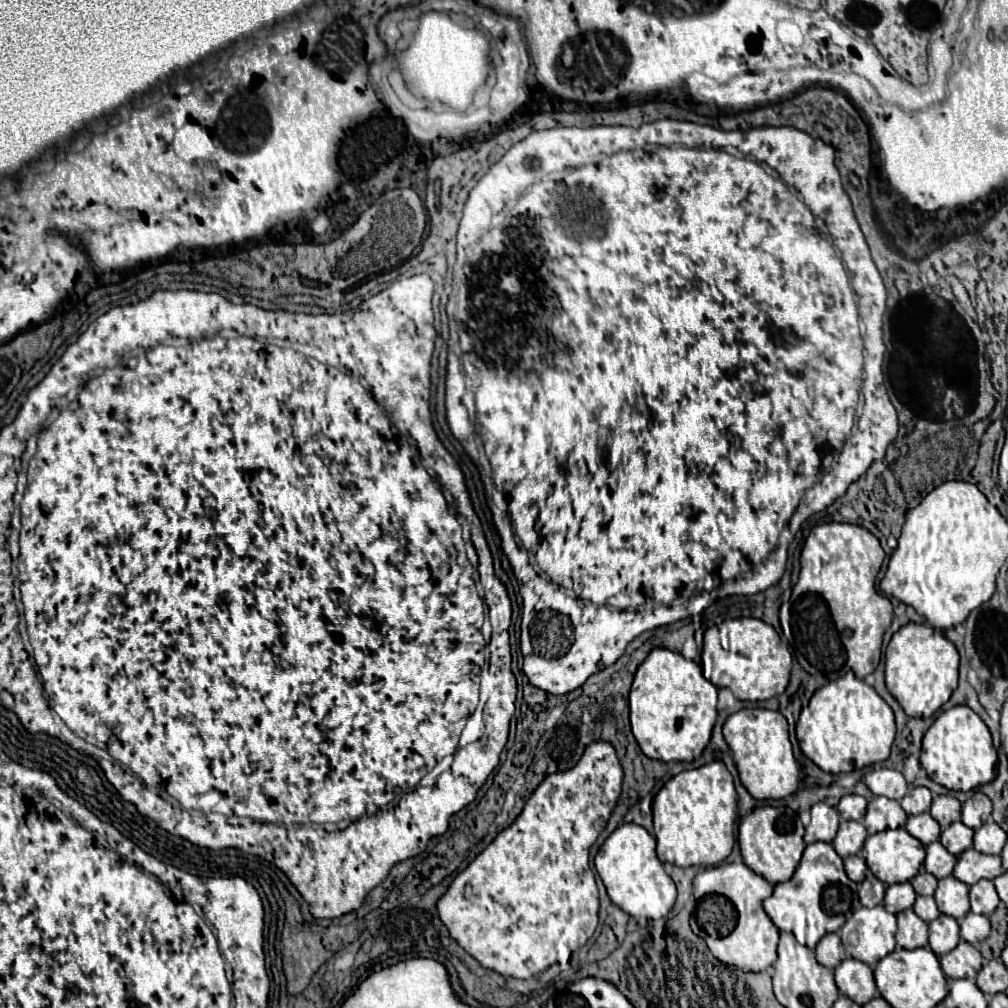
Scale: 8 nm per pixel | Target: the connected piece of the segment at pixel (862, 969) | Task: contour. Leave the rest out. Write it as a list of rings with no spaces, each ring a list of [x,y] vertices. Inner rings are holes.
[[[851,957],[845,959],[835,967],[833,975],[839,991],[851,1001],[855,1001],[857,1005],[865,1005],[877,995],[871,967],[857,959],[851,959]]]

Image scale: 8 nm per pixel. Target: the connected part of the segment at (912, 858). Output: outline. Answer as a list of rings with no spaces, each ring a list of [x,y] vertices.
[[[887,829],[875,835],[869,835],[865,839],[863,845],[863,857],[867,861],[867,867],[871,869],[871,873],[883,881],[885,885],[893,885],[893,883],[903,883],[903,881],[911,881],[919,867],[923,865],[925,859],[925,845],[921,841],[917,841],[915,837],[911,837],[905,829]]]

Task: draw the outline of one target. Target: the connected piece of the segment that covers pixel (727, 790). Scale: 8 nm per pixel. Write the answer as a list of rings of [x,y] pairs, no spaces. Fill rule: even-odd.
[[[713,761],[671,777],[653,799],[653,821],[659,861],[691,867],[717,865],[727,859],[735,843],[737,791],[723,761]]]

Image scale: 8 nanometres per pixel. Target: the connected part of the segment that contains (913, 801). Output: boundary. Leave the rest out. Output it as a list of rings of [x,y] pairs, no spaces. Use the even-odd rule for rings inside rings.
[[[915,787],[911,793],[907,793],[901,799],[901,807],[905,809],[907,815],[925,813],[929,805],[931,805],[931,791],[927,787]]]

